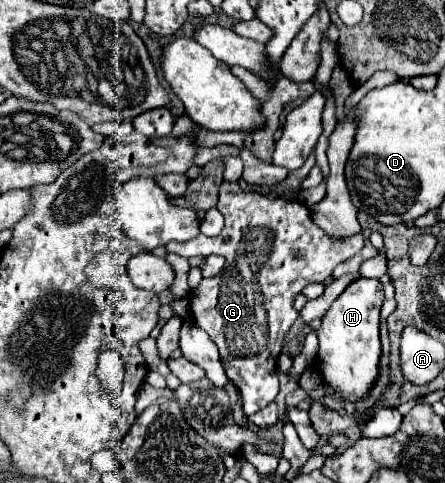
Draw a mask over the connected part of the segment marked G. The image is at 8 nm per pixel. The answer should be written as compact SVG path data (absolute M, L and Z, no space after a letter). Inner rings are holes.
M222 182L220 200L216 208L224 216L224 228L220 236L208 238L204 234L198 234L194 240L188 242L170 242L166 244L166 250L186 258L210 256L210 254L226 258L226 264L216 278L202 280L200 286L190 292L190 308L192 308L194 326L202 328L216 342L226 374L242 394L244 412L246 416L252 416L258 410L266 408L270 402L274 402L278 394L276 360L282 350L286 332L298 318L298 312L292 306L294 298L302 292L304 286L312 282L324 282L340 262L360 252L360 248L364 246L364 236L354 234L350 238L330 238L322 228L318 228L312 222L310 210L304 204L284 198L270 200L264 198L262 194L242 190L238 182ZM296 252L300 252L302 256L296 258L294 256Z

